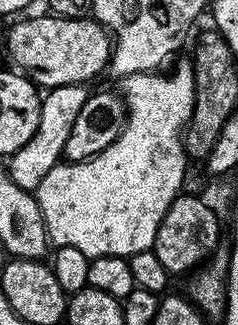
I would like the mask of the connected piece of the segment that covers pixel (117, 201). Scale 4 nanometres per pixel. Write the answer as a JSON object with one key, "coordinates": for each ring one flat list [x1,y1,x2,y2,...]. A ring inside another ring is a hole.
{"coordinates":[[190,61,181,63,171,74,165,73,166,72,139,72,136,75,124,77,120,81,121,86,119,86,119,90,124,99,124,103,127,105,128,114,121,134,108,148,101,150,93,158,55,164,53,170,49,170,49,174,45,174,45,178,41,178,39,187,34,189,35,197,41,206,41,214,47,227,47,239,55,248,73,246,73,250,81,250,81,254,85,254,89,258,96,256,126,256,129,258,138,252,149,252,154,249,157,230,161,226,161,222,165,218,169,206,184,191,183,179,187,176,189,157,183,147,182,134,191,118,193,102,195,101,195,69]]}

